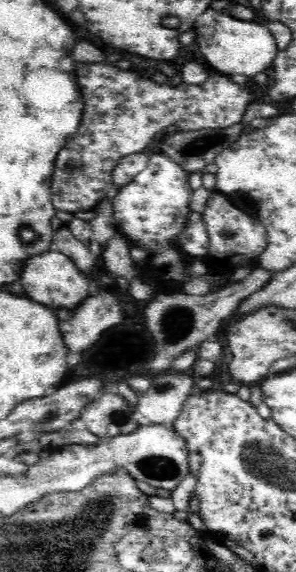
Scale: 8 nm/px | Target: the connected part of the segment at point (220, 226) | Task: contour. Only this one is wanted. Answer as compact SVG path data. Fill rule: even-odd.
M213 191L210 199L206 201L206 208L202 214L202 219L206 223L206 231L210 237L209 255L202 257L206 261L208 267L224 267L222 275L232 275L234 270L242 266L257 267L258 258L268 247L268 235L266 229L262 226L262 222L254 219L252 214L243 211L237 207L230 196ZM222 233L232 233L232 237L225 237Z

